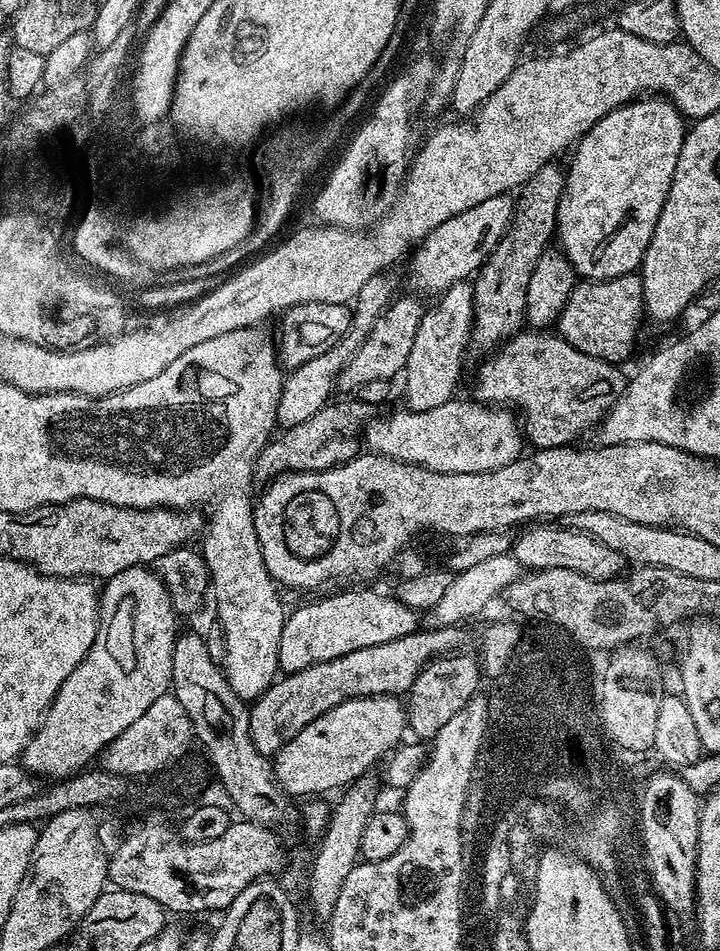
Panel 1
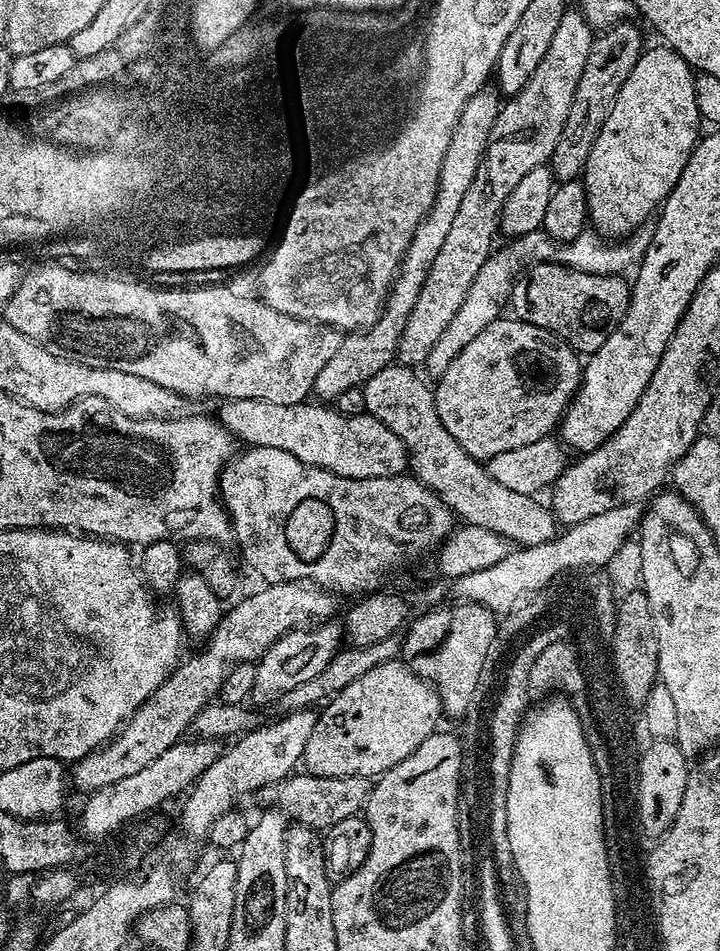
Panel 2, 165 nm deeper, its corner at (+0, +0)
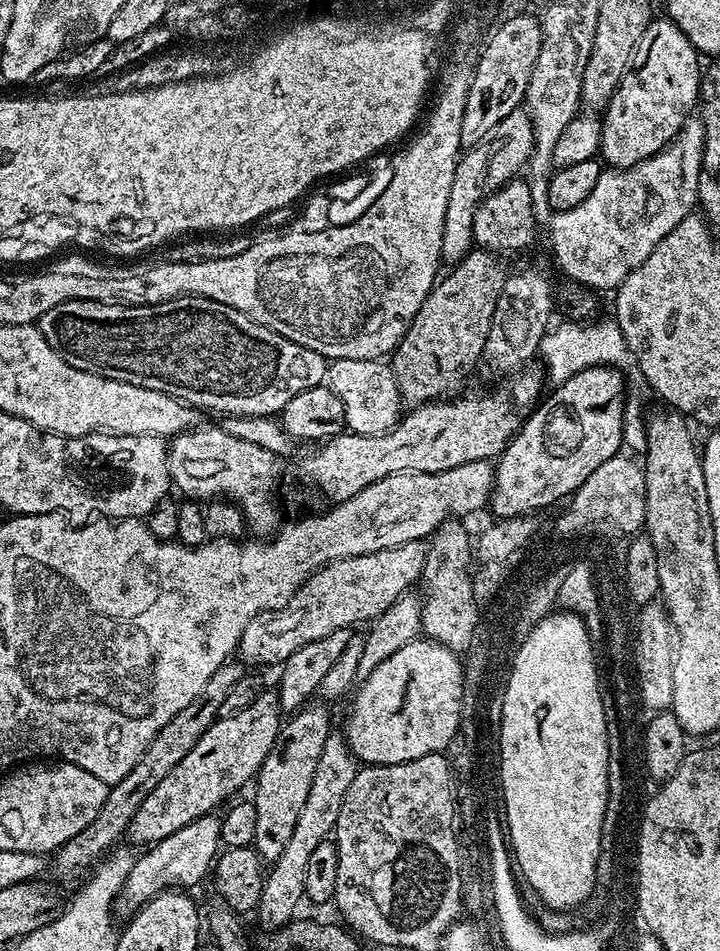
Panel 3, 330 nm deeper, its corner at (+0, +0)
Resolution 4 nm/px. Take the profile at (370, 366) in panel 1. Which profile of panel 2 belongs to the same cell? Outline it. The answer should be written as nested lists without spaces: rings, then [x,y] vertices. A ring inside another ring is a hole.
[[[565,10],[562,14],[562,22],[558,22],[558,30],[554,30],[554,38],[550,38],[550,47],[542,62],[534,74],[530,74],[530,82],[518,90],[516,96],[507,97],[503,101],[498,118],[494,122],[494,130],[490,130],[490,138],[486,142],[486,150],[482,162],[478,166],[478,174],[474,174],[474,182],[470,182],[470,190],[466,190],[462,202],[458,206],[458,214],[454,217],[454,223],[450,225],[450,231],[442,246],[438,249],[438,255],[434,258],[434,266],[426,274],[426,282],[422,282],[422,290],[418,293],[418,300],[414,302],[414,308],[410,310],[410,316],[406,318],[404,333],[400,339],[398,351],[399,363],[409,366],[423,365],[424,359],[434,348],[434,342],[442,336],[442,330],[450,324],[450,318],[458,312],[458,306],[462,306],[466,298],[466,290],[470,290],[470,282],[474,282],[478,270],[482,270],[482,262],[491,256],[494,251],[492,239],[498,236],[500,212],[504,208],[506,198],[510,198],[510,190],[530,174],[538,166],[548,164],[554,154],[554,146],[558,146],[558,138],[562,138],[562,126],[566,126],[566,114],[570,114],[570,102],[574,102],[574,90],[578,90],[578,78],[582,78],[582,69],[586,67],[586,58],[590,58],[594,31],[586,18],[579,10]]]

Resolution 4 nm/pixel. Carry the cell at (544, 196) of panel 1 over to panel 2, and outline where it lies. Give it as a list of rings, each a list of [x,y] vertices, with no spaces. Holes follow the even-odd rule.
[[[618,23],[601,31],[592,41],[590,58],[586,58],[582,78],[578,78],[578,90],[574,90],[574,102],[570,102],[566,126],[562,126],[562,138],[558,138],[558,146],[554,146],[550,161],[553,177],[557,181],[575,180],[583,173],[594,138],[598,138],[598,130],[602,130],[602,122],[606,122],[618,98],[618,90],[622,90],[622,82],[630,78],[630,70],[634,70],[634,62],[638,62],[642,51],[640,32],[632,24]]]

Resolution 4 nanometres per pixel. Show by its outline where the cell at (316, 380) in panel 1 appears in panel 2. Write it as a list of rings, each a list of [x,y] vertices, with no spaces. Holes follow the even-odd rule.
[[[485,86],[466,102],[466,106],[462,106],[462,112],[458,114],[452,131],[450,146],[446,146],[446,158],[442,158],[442,170],[438,170],[434,202],[410,238],[410,246],[402,258],[396,277],[392,280],[386,307],[368,328],[347,333],[341,339],[336,353],[326,362],[326,366],[322,366],[318,378],[314,378],[312,390],[317,401],[334,402],[338,394],[343,394],[351,388],[360,388],[367,380],[374,378],[378,370],[388,367],[397,359],[406,318],[410,316],[410,310],[414,308],[414,302],[418,300],[418,293],[422,290],[422,282],[426,282],[426,274],[430,266],[434,266],[438,249],[446,239],[450,225],[454,223],[462,197],[465,196],[466,190],[470,190],[474,174],[478,174],[478,166],[482,162],[486,142],[490,138],[490,130],[494,130],[494,122],[501,107],[501,93],[492,86]]]

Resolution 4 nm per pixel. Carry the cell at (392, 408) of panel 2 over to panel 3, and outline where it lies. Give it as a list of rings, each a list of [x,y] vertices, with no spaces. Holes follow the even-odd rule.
[[[334,360],[328,365],[326,386],[342,398],[342,410],[346,410],[346,428],[349,432],[356,432],[359,436],[380,436],[396,427],[402,419],[402,401],[400,387],[392,373],[391,363],[379,360]]]

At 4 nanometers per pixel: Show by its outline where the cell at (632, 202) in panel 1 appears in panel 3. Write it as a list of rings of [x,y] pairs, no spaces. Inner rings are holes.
[[[653,19],[632,54],[632,62],[602,113],[599,155],[605,165],[629,168],[658,154],[693,115],[700,98],[702,63],[695,46],[673,20]]]

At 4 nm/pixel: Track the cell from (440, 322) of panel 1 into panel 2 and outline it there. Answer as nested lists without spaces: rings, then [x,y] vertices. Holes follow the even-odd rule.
[[[543,230],[509,239],[505,248],[497,247],[492,255],[486,258],[486,262],[482,262],[482,270],[478,270],[474,282],[470,282],[470,290],[466,290],[462,306],[458,306],[458,312],[454,314],[454,318],[450,318],[450,324],[446,326],[446,330],[442,330],[442,336],[434,342],[434,348],[424,359],[422,368],[426,376],[428,371],[427,379],[432,382],[439,380],[442,374],[446,374],[446,366],[450,366],[454,358],[458,358],[462,346],[467,346],[472,339],[478,338],[478,334],[482,334],[482,330],[486,330],[490,322],[501,319],[500,307],[509,303],[512,285],[529,266],[551,261],[554,264],[565,264],[567,268],[582,270],[586,274],[619,276],[627,273],[628,267],[631,269],[639,265],[640,259],[648,249],[648,237],[647,231],[637,230],[619,242],[609,242],[599,232],[585,230],[569,244],[556,244],[555,247],[554,242]]]

